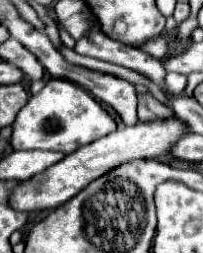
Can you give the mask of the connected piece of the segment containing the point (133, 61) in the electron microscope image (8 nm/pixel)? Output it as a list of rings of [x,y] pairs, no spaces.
[[[94,31],[86,37],[82,37],[76,47],[76,53],[86,55],[86,57],[94,57],[100,61],[108,61],[108,63],[116,63],[122,67],[128,67],[132,71],[142,73],[144,77],[148,77],[150,81],[154,81],[160,89],[164,89],[164,77],[166,77],[166,69],[162,67],[162,61],[146,55],[144,51],[124,45],[120,41],[112,41],[108,35],[104,35],[102,31]]]

